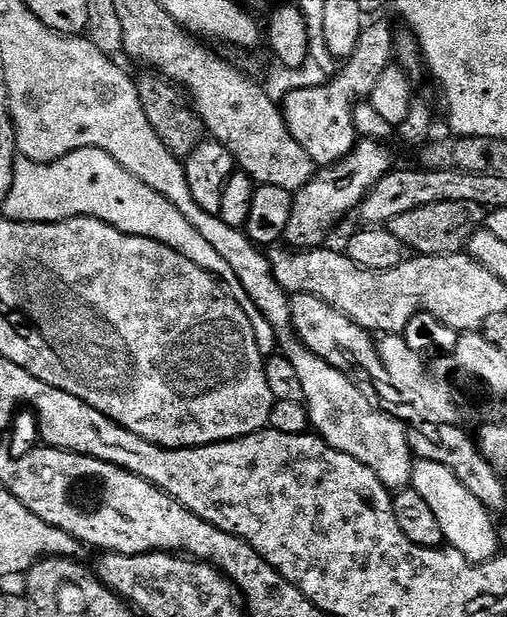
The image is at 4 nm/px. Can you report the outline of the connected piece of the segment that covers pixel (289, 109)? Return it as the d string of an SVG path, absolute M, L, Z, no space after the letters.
M367 22L360 33L360 41L356 45L354 54L341 64L342 72L335 79L333 76L329 81L312 89L296 89L296 93L288 93L288 97L280 100L282 115L286 119L292 137L296 137L300 149L304 149L304 153L308 153L308 157L312 157L312 161L319 168L330 167L354 151L360 139L354 124L354 104L369 100L372 89L376 89L376 81L380 81L387 67L391 66L395 58L395 32L395 28L390 28L386 23Z

